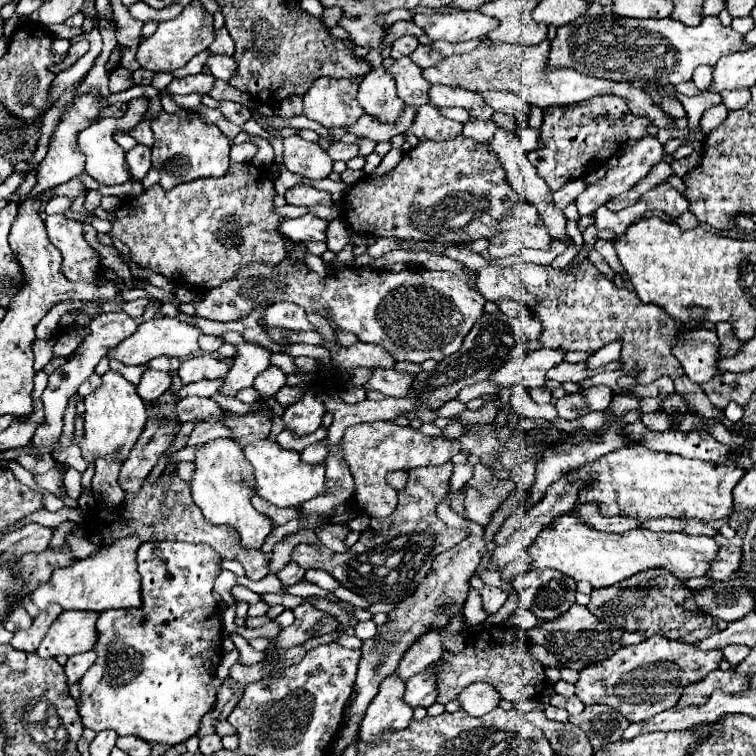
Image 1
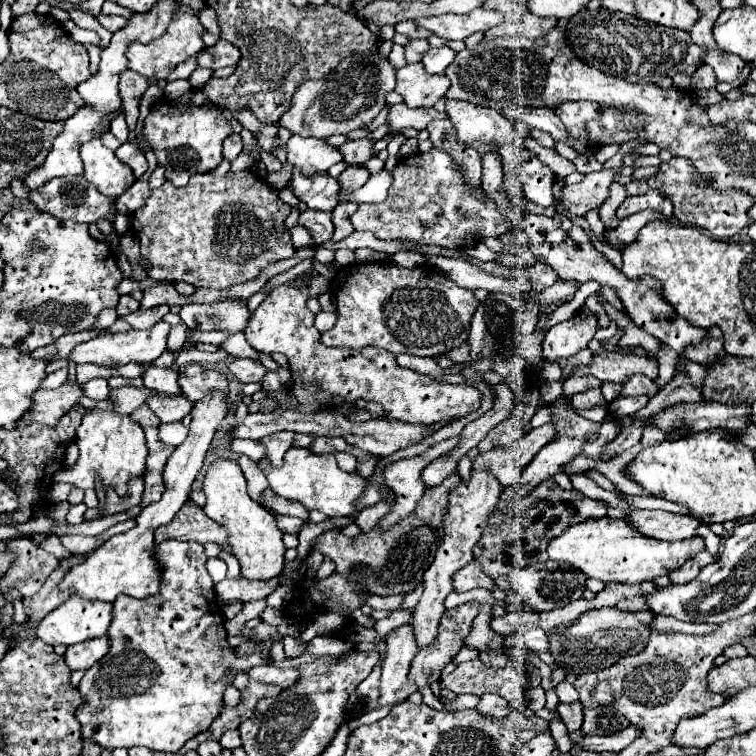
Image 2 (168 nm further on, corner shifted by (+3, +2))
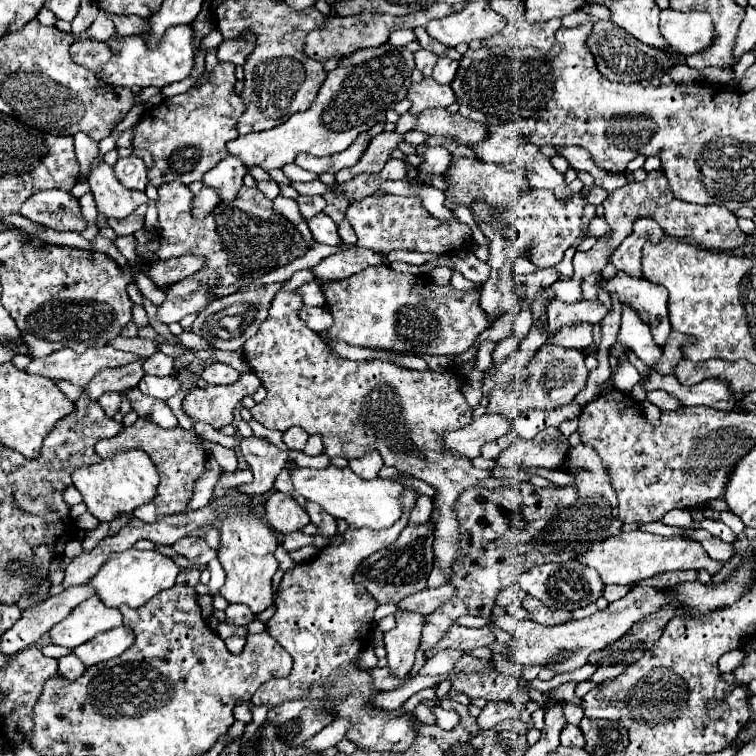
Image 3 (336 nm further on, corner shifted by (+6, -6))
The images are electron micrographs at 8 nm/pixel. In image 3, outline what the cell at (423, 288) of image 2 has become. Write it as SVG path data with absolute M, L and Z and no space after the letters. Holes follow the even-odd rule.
M369 266L361 270L359 274L353 274L345 280L337 282L325 282L321 284L327 308L333 316L333 326L329 328L329 340L331 342L347 342L351 346L363 346L363 348L379 348L379 350L397 350L397 352L411 352L417 356L423 354L463 354L467 352L477 336L491 326L489 316L485 310L479 306L479 294L467 294L455 290L451 284L447 286L437 286L431 276L423 274L413 276L413 274L399 274L391 270L389 266Z

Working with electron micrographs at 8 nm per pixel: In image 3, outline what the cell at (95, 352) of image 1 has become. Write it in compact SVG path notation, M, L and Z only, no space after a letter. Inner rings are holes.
M199 270L191 278L185 278L171 288L167 288L165 302L157 308L155 318L163 324L179 322L187 314L201 312L209 304L209 292L203 288L205 284L213 284L217 274L211 270Z

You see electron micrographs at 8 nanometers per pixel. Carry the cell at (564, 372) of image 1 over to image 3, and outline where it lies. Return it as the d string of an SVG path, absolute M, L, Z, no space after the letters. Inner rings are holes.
M649 370L647 378L641 380L645 392L649 390L665 390L669 394L673 394L681 404L701 404L701 406L709 406L709 408L717 408L717 410L737 410L739 402L733 398L729 384L725 380L703 380L701 384L695 386L683 386L681 382L677 382L675 374L659 374L657 370Z

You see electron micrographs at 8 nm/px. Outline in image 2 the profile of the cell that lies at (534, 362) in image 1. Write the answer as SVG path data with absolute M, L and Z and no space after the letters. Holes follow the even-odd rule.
M580 306L574 316L566 322L554 324L544 338L544 360L556 362L568 358L582 348L588 348L588 342L594 338L598 328L598 314L590 308Z

